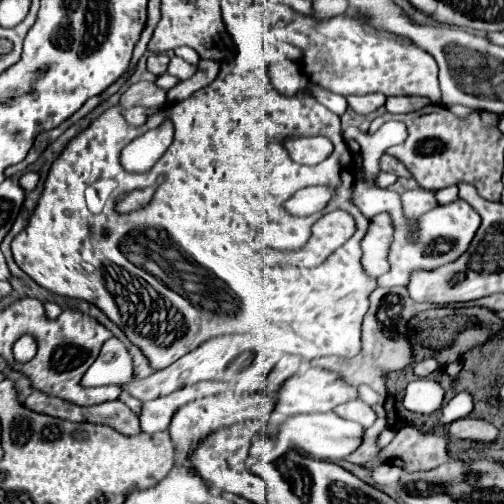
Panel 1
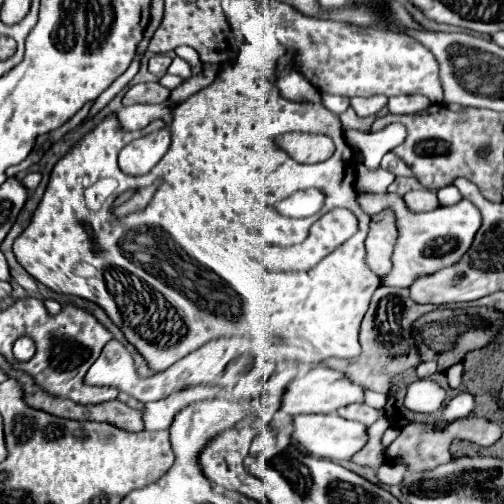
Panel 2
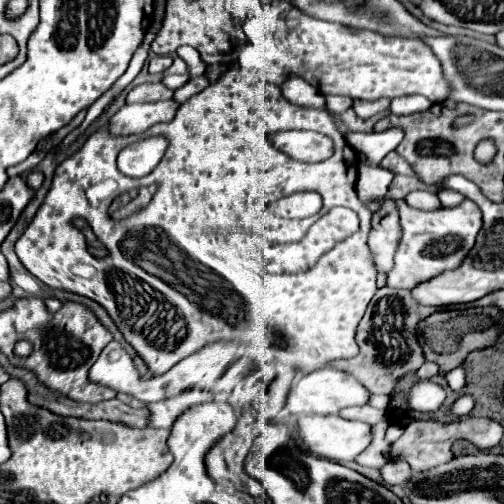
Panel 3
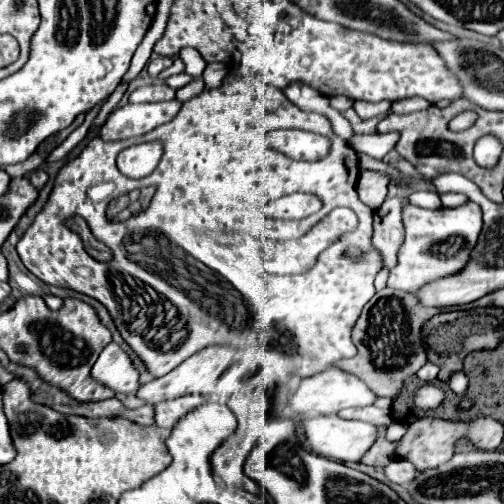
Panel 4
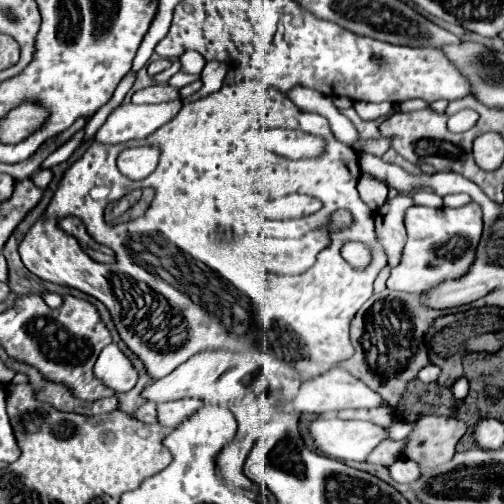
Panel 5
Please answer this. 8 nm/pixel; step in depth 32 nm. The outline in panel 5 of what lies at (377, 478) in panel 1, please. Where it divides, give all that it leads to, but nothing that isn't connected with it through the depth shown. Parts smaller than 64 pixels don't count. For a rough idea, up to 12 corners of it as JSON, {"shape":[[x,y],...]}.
{"shape":[[398,460],[388,466],[390,478],[412,484],[420,468],[412,460]]}

